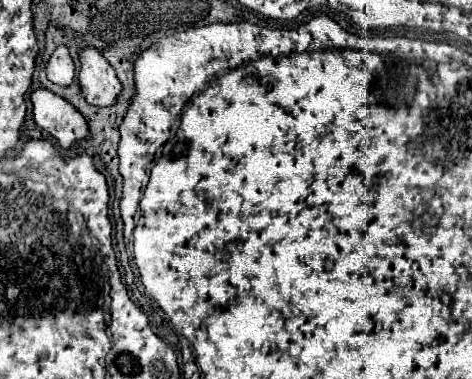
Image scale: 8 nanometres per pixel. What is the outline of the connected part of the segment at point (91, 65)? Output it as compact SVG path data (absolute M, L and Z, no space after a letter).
M92 45L78 49L78 57L78 83L84 99L96 107L116 105L122 85L116 77L116 71L112 71L112 65L108 65L108 61L104 61L104 55Z

